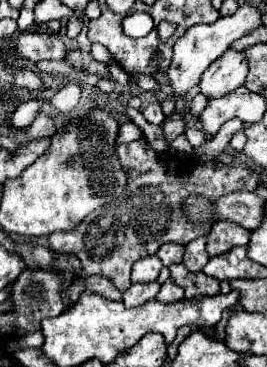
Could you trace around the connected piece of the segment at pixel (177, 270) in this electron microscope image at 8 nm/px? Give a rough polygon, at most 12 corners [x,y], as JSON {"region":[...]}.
{"region":[[171,264],[171,280],[185,288],[187,300],[217,296],[219,280],[191,274]]}

